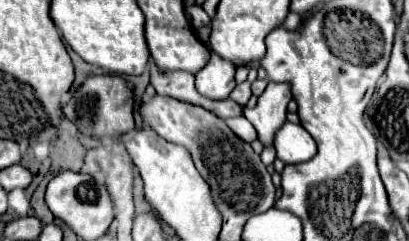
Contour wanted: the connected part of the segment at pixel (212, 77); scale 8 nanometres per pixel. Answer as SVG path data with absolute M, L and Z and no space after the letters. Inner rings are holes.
M211 52L209 64L195 74L195 86L203 96L211 100L223 100L235 88L235 66Z

